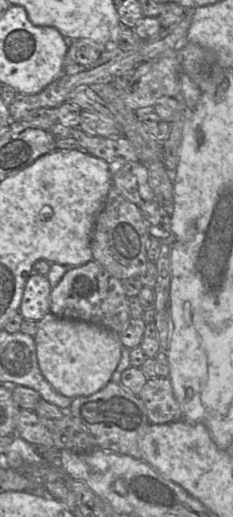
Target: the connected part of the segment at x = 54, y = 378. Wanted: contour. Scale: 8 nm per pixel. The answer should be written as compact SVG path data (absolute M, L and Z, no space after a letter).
M50 312L37 322L34 340L43 377L57 392L71 399L103 389L111 381L123 348L119 334L108 328L57 317Z

